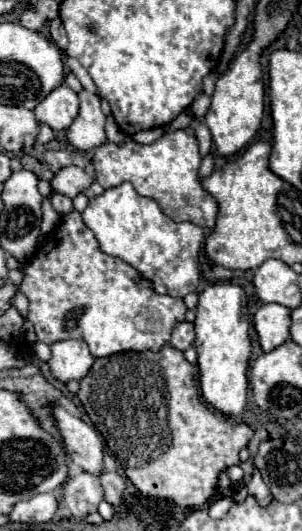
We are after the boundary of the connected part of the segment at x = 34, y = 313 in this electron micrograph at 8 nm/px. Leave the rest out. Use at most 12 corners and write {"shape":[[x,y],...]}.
{"shape":[[77,210],[23,266],[45,344],[157,352],[185,302],[107,256]]}

